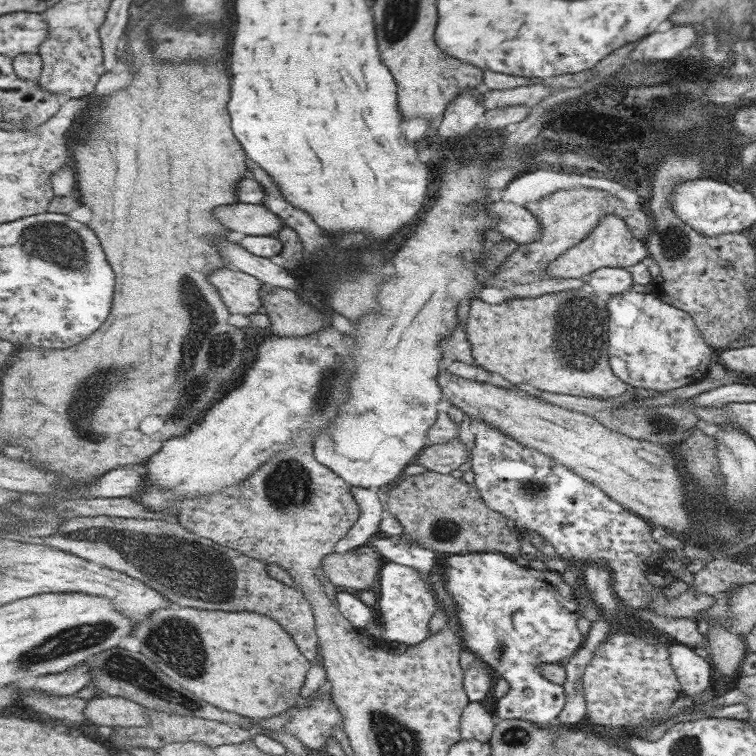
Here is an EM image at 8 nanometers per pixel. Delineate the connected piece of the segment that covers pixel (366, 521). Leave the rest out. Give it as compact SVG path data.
M352 488L357 505L360 507L359 518L341 540L335 544L335 553L344 553L358 546L363 546L369 538L379 534L381 502L376 490Z

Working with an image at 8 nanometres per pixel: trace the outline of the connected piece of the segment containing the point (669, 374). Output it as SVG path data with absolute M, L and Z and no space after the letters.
M631 290L611 294L606 305L609 368L629 388L670 391L693 384L707 374L707 364L714 353L689 314L663 302L653 293Z

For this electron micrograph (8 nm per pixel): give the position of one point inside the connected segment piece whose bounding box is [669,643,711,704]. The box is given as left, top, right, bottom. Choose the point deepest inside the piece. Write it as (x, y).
(693, 673)

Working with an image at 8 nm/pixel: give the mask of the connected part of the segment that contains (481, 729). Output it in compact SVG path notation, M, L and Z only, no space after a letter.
M478 702L464 706L460 716L460 740L487 742L492 736L493 716Z

